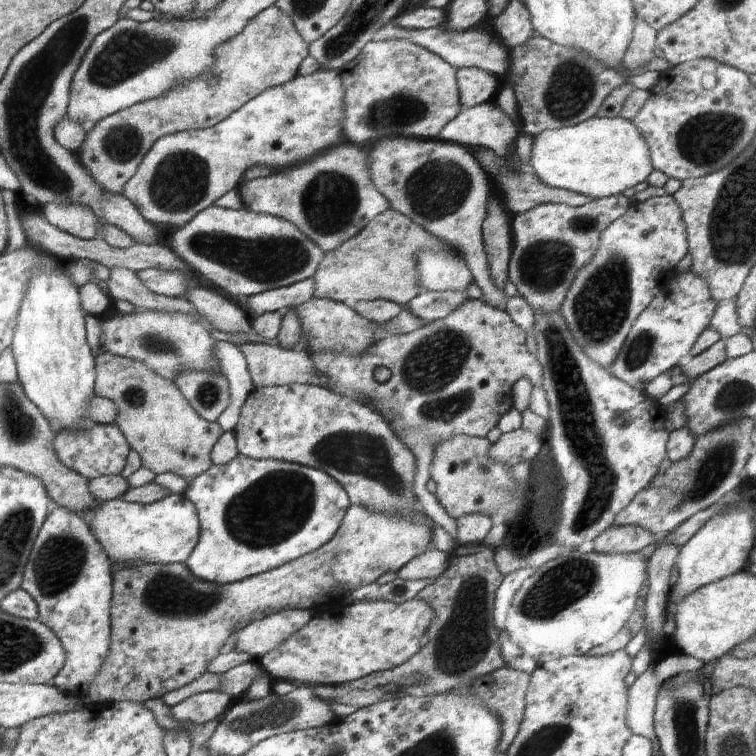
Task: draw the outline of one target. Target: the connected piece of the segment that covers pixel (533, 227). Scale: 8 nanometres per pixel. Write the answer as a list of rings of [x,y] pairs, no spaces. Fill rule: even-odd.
[[[622,193],[590,199],[579,207],[542,203],[511,220],[512,252],[508,278],[533,310],[534,316],[561,309],[564,297],[576,273],[591,263],[599,247],[599,238],[616,219],[626,214],[632,202]]]

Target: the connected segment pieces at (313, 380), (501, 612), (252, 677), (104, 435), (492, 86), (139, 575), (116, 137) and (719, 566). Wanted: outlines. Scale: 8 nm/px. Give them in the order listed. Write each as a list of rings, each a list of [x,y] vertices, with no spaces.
[[[252,341],[240,343],[239,349],[246,359],[254,388],[261,389],[264,387],[288,386],[291,384],[325,386],[325,380],[319,377],[319,374],[315,371],[315,366],[311,358],[304,350],[301,352],[296,352],[295,349],[289,351],[278,345],[269,345]]]
[[[522,566],[503,577],[501,585],[495,594],[495,605],[493,608],[493,623],[501,627],[505,622],[505,614],[509,609],[511,598],[515,590],[519,588],[521,582],[535,572],[534,566]]]
[[[257,661],[242,663],[221,675],[220,692],[228,693],[234,698],[242,698],[249,686],[264,673]]]
[[[116,423],[111,425],[95,424],[84,433],[70,433],[69,431],[56,431],[55,452],[58,458],[72,470],[90,481],[101,476],[118,476],[127,466],[127,456],[130,452],[129,444],[123,431],[118,428]]]
[[[478,67],[457,69],[459,101],[464,108],[470,108],[488,101],[494,101],[498,93],[493,74]]]
[[[352,505],[336,534],[324,546],[281,567],[230,584],[212,584],[195,578],[193,572],[182,563],[161,565],[132,561],[112,564],[115,572],[115,603],[111,608],[111,636],[116,636],[116,640],[111,640],[108,660],[105,660],[104,668],[88,688],[85,702],[144,703],[150,698],[162,698],[167,692],[177,691],[207,671],[212,659],[223,652],[241,623],[260,620],[286,609],[327,607],[329,599],[335,595],[370,585],[387,571],[400,570],[416,555],[431,547],[429,538],[434,525],[422,511],[414,521],[408,521],[375,513],[361,505]]]
[[[274,5],[269,6],[251,18],[234,39],[216,49],[215,65],[211,71],[190,83],[175,87],[159,99],[135,104],[134,107],[118,111],[114,115],[108,115],[106,119],[87,126],[86,142],[84,142],[82,150],[77,153],[79,161],[105,191],[120,193],[128,180],[139,170],[149,148],[152,148],[152,145],[160,137],[180,131],[207,129],[218,124],[261,92],[292,80],[297,75],[300,63],[308,54],[309,44],[306,44],[296,30],[292,19]]]
[[[743,500],[742,507],[733,507],[723,515],[716,515],[680,548],[681,556],[676,559],[678,579],[670,588],[667,600],[666,619],[674,619],[677,604],[709,584],[727,579],[737,572],[748,569],[748,556],[754,546],[753,516],[755,509]]]

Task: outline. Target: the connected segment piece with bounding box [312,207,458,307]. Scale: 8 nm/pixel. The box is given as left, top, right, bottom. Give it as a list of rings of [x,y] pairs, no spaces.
[[[387,207],[352,238],[333,251],[325,252],[312,276],[315,282],[314,297],[348,302],[350,305],[384,299],[404,307],[409,300],[426,291],[421,285],[417,265],[419,253],[450,254],[451,250],[458,252],[449,242],[430,234],[407,216]]]

